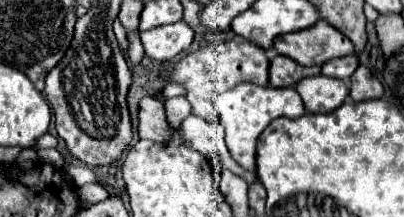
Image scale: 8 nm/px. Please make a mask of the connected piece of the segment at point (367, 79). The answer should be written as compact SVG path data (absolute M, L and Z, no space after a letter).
M359 65L349 81L351 81L351 87L349 87L351 93L349 95L353 101L379 99L383 95L383 85L365 65Z

